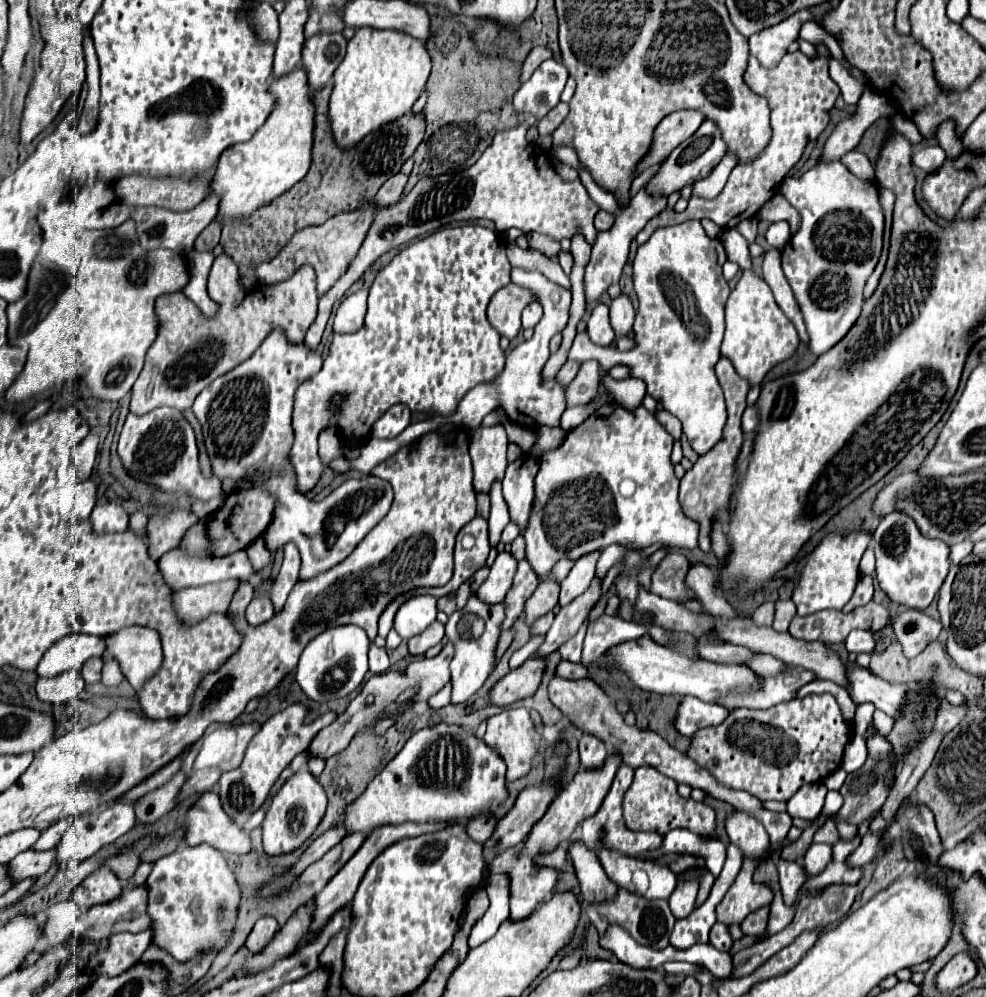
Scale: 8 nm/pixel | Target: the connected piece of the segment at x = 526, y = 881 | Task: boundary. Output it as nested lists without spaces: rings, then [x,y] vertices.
[[[509,848],[493,858],[491,872],[503,872],[511,878],[511,914],[509,920],[525,920],[553,890],[559,872],[541,868],[535,874],[529,856],[517,856],[517,848]]]

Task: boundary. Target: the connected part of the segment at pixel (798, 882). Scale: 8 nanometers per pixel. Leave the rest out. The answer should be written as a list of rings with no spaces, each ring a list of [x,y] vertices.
[[[777,850],[771,856],[771,860],[777,864],[777,870],[779,870],[779,884],[781,884],[781,892],[783,892],[783,902],[785,902],[785,906],[795,906],[797,892],[799,892],[799,888],[803,886],[803,882],[807,878],[805,878],[805,874],[801,870],[801,864],[781,860],[779,852],[781,850]]]

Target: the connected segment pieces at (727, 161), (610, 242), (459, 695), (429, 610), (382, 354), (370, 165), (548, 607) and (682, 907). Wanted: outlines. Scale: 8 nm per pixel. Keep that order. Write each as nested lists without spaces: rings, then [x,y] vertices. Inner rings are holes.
[[[727,152],[727,156],[717,164],[717,168],[713,168],[713,172],[707,178],[703,178],[701,182],[695,182],[693,194],[717,196],[723,190],[723,182],[727,182],[727,178],[735,166],[737,166],[737,156],[733,156],[733,152]]]
[[[643,186],[631,198],[631,204],[615,214],[613,228],[607,230],[607,232],[597,234],[597,242],[595,242],[593,252],[591,252],[591,260],[585,268],[585,296],[587,296],[587,300],[597,300],[611,284],[619,282],[619,276],[621,276],[623,266],[625,266],[627,256],[629,256],[631,240],[639,234],[639,230],[647,224],[649,218],[657,216],[665,208],[667,208],[667,196],[649,196],[649,192],[645,192],[645,186]]]
[[[471,596],[467,600],[467,606],[461,610],[461,612],[455,612],[453,616],[449,616],[449,622],[447,622],[447,636],[449,636],[449,642],[455,644],[455,658],[451,660],[451,704],[461,704],[465,700],[469,700],[481,686],[483,682],[487,680],[487,676],[491,674],[493,670],[493,662],[495,662],[495,646],[497,646],[497,638],[501,634],[501,628],[499,624],[503,622],[505,618],[505,612],[503,612],[503,604],[495,604],[495,606],[489,606],[489,604],[483,604],[477,596]],[[463,614],[475,614],[479,618],[485,620],[485,630],[483,634],[475,640],[475,642],[465,642],[461,636],[459,636],[459,630],[457,630],[457,624],[461,620]]]
[[[415,596],[409,602],[405,602],[395,616],[397,634],[409,640],[423,632],[431,622],[435,622],[435,602],[437,600],[433,596]]]
[[[471,224],[443,228],[423,240],[415,240],[377,274],[369,290],[369,310],[363,328],[353,334],[333,334],[323,368],[295,392],[291,422],[295,440],[289,460],[301,494],[311,492],[325,470],[323,462],[317,458],[317,438],[321,430],[335,428],[347,444],[361,448],[371,436],[373,424],[389,406],[403,402],[413,412],[449,416],[473,386],[493,380],[503,370],[505,352],[499,346],[499,332],[489,324],[485,312],[491,296],[511,282],[509,272],[511,264],[505,256],[505,244],[493,230]],[[335,394],[345,394],[339,404],[333,404]]]
[[[329,80],[325,88],[313,94],[313,102],[317,106],[315,144],[313,144],[313,164],[305,180],[289,188],[289,192],[273,200],[273,204],[261,208],[261,212],[253,212],[253,216],[249,216],[245,224],[223,224],[221,244],[225,248],[225,254],[233,258],[233,262],[239,266],[241,282],[247,288],[257,284],[257,276],[253,274],[251,264],[273,260],[297,230],[307,226],[321,226],[335,214],[351,212],[357,210],[363,202],[371,202],[377,190],[383,186],[383,182],[401,170],[401,166],[413,156],[413,152],[417,150],[417,146],[425,136],[425,114],[409,110],[401,118],[383,124],[381,128],[365,136],[357,146],[349,150],[337,148],[333,134],[329,130],[329,116],[327,116],[331,90],[333,90],[333,80]]]
[[[545,578],[531,598],[525,602],[525,622],[533,624],[537,618],[545,616],[557,606],[559,600],[559,582],[553,578]]]
[[[691,870],[691,872],[693,872],[693,878],[685,880],[685,882],[677,882],[677,888],[675,888],[673,896],[669,898],[669,908],[675,918],[685,918],[695,908],[695,896],[697,896],[701,872],[699,870]]]

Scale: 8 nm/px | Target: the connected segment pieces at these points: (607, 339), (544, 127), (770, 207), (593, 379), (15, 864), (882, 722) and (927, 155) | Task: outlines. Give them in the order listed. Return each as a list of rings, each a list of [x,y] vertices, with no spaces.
[[[605,304],[595,306],[589,318],[589,336],[597,346],[609,346],[615,340],[615,332],[609,324],[609,308]]]
[[[559,102],[559,104],[557,104],[557,108],[551,108],[551,110],[549,110],[541,120],[539,120],[539,124],[537,124],[539,136],[553,134],[553,132],[555,132],[555,128],[565,120],[567,112],[569,112],[569,106],[567,106],[567,104],[563,104],[563,102]]]
[[[777,194],[777,196],[773,196],[763,208],[761,208],[761,214],[765,214],[765,220],[767,222],[779,222],[779,220],[785,220],[787,224],[789,224],[789,228],[791,228],[791,234],[793,232],[797,232],[797,228],[799,228],[799,212],[781,196],[781,194]]]
[[[595,360],[583,362],[577,378],[567,386],[567,406],[589,404],[599,392],[599,364]]]
[[[55,848],[43,852],[25,850],[19,856],[15,856],[7,864],[7,868],[9,868],[11,880],[15,880],[15,884],[17,884],[17,882],[21,882],[25,878],[39,878],[39,876],[45,874],[54,864],[54,859]]]
[[[875,710],[871,724],[873,724],[873,728],[877,728],[877,732],[881,732],[881,734],[885,736],[885,734],[891,732],[891,728],[893,728],[893,718],[891,718],[891,716],[885,716],[885,714],[879,712],[879,710]]]
[[[927,146],[913,155],[912,162],[921,170],[934,173],[937,168],[941,168],[941,162],[945,162],[945,152],[941,146]]]

